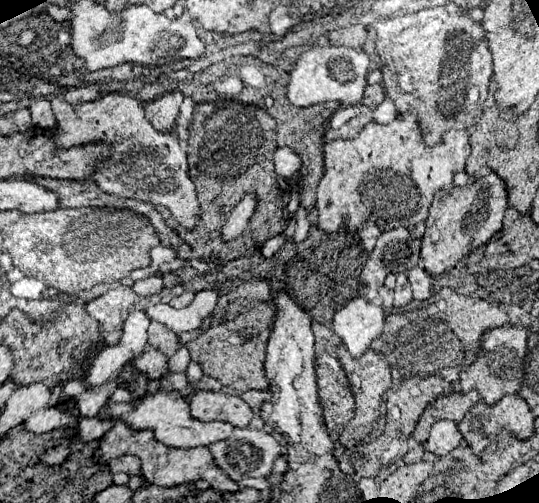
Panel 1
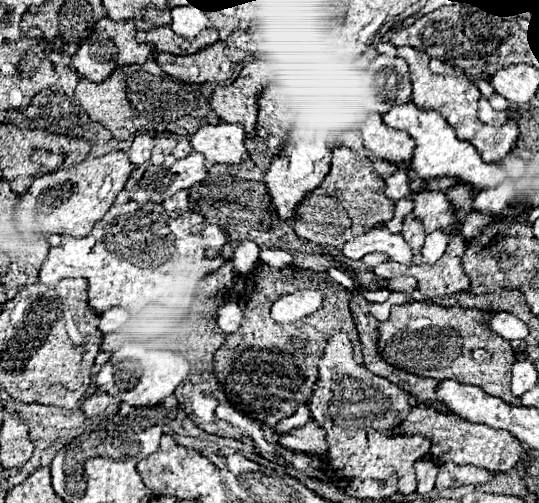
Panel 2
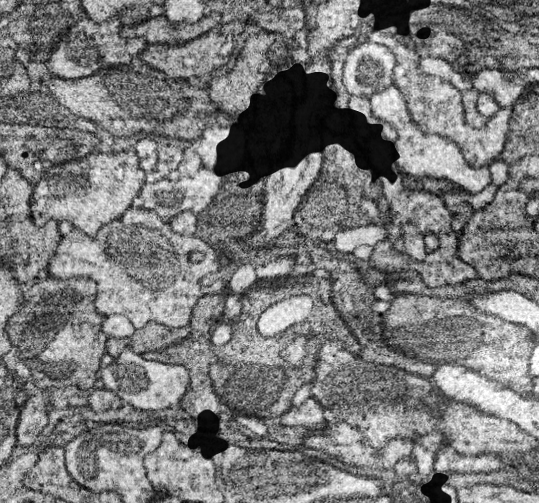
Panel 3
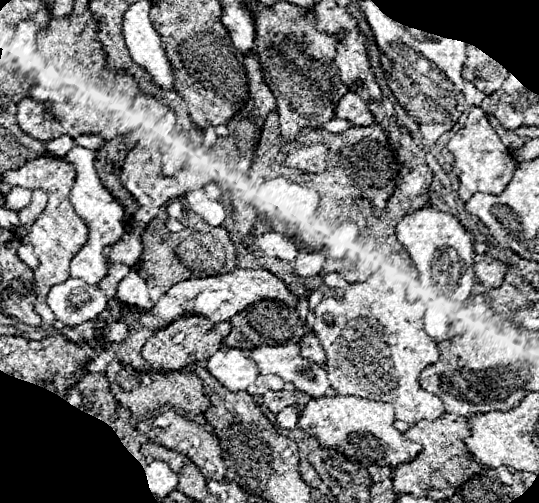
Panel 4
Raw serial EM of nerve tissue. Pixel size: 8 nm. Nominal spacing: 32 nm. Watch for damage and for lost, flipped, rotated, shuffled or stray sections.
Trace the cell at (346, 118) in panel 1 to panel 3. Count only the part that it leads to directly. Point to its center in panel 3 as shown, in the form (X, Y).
(155, 337)

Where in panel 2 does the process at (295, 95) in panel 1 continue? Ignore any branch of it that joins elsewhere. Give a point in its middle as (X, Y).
(142, 378)

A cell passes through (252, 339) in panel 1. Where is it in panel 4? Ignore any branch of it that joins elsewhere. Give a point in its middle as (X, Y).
(179, 245)

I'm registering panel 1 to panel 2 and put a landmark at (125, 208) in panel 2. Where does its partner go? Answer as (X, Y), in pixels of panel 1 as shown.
(410, 223)

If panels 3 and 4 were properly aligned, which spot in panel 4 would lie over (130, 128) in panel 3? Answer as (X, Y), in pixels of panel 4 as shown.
(284, 440)

